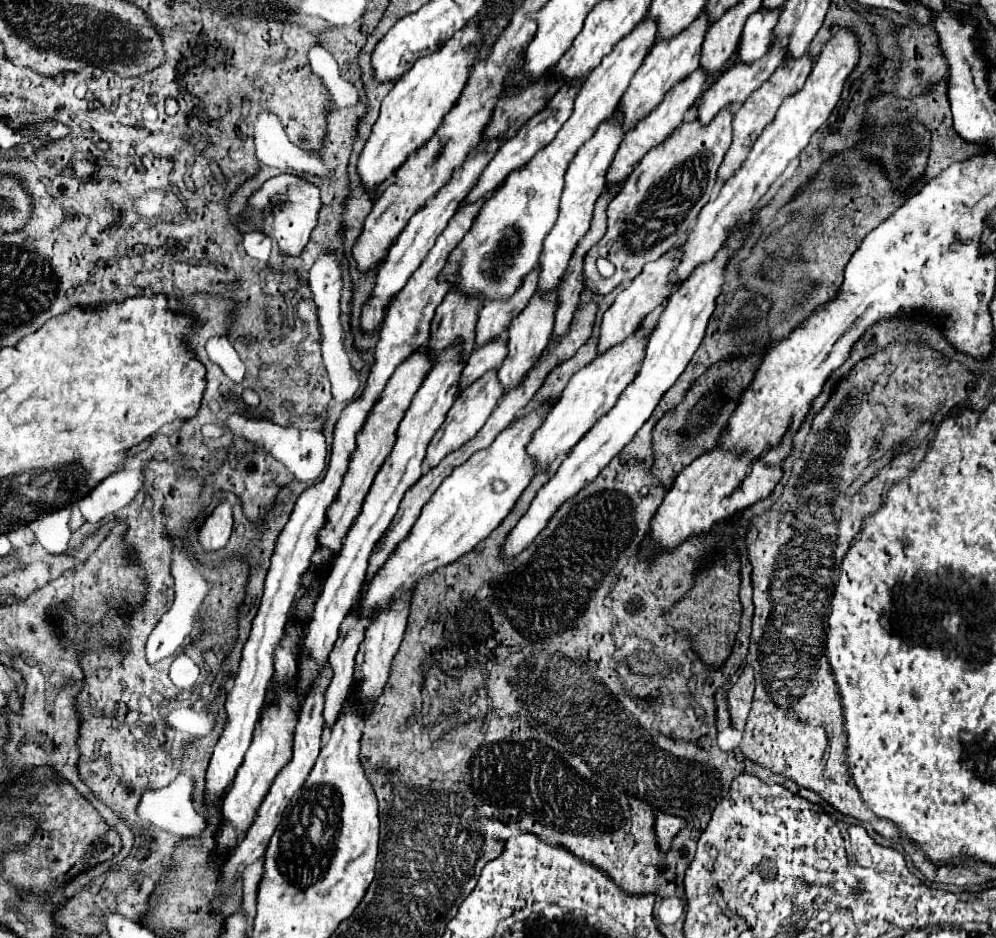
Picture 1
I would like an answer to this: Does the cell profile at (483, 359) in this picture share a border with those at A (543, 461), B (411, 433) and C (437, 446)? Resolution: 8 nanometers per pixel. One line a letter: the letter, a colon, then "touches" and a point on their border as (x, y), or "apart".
A: apart
B: touches (460, 374)
C: touches (478, 378)

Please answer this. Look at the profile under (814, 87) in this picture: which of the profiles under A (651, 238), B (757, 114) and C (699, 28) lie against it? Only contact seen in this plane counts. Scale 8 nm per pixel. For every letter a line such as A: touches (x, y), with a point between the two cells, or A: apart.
A: touches (696, 218)
B: touches (773, 119)
C: apart

